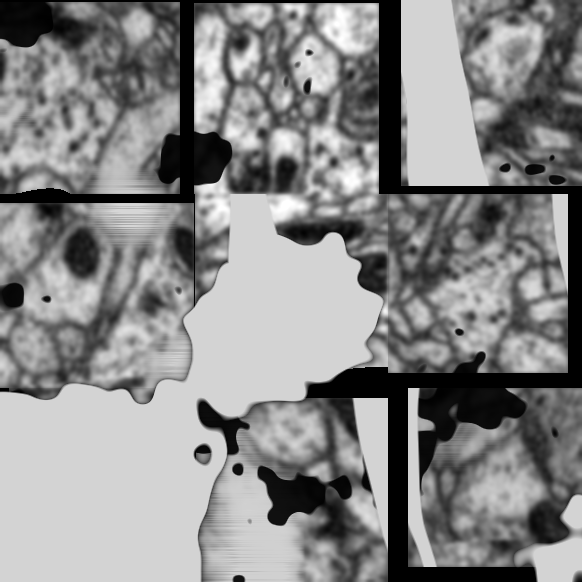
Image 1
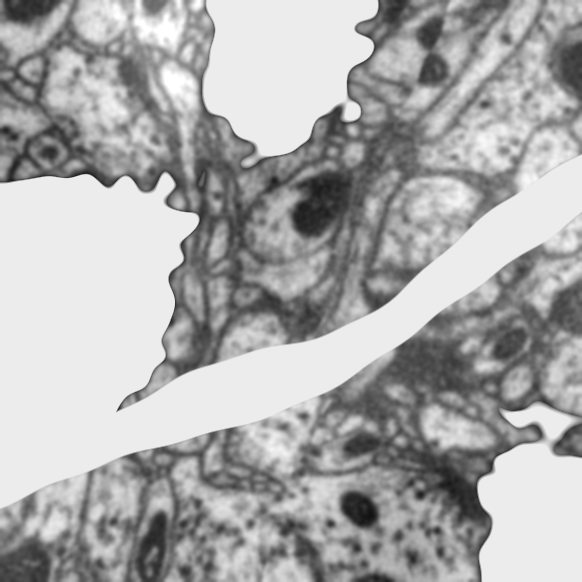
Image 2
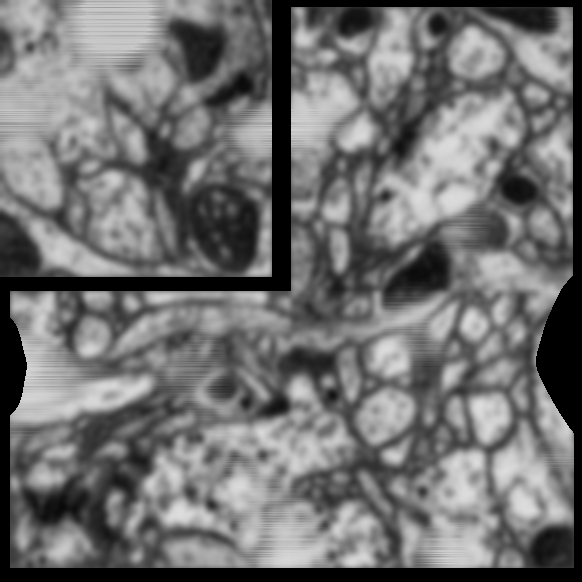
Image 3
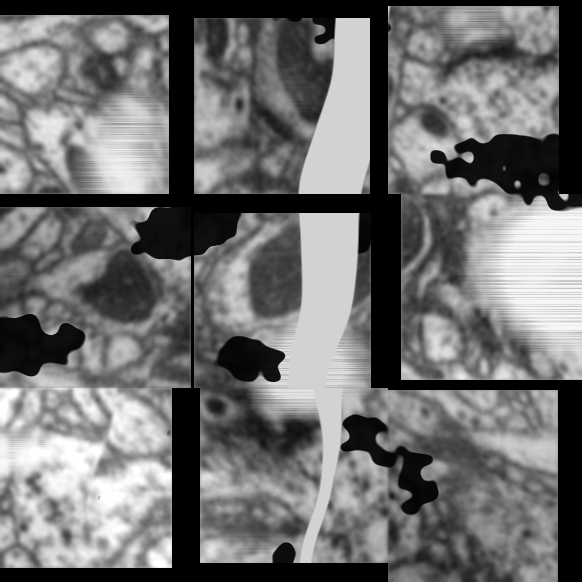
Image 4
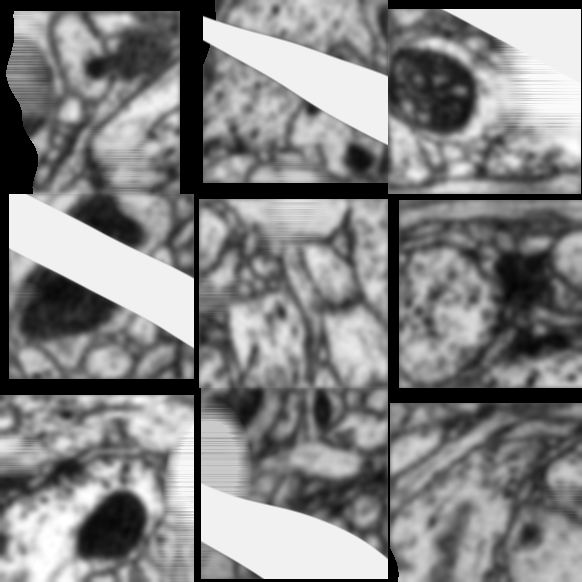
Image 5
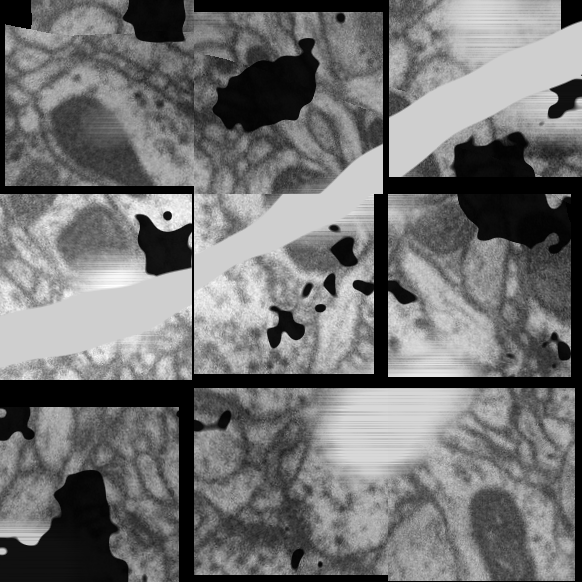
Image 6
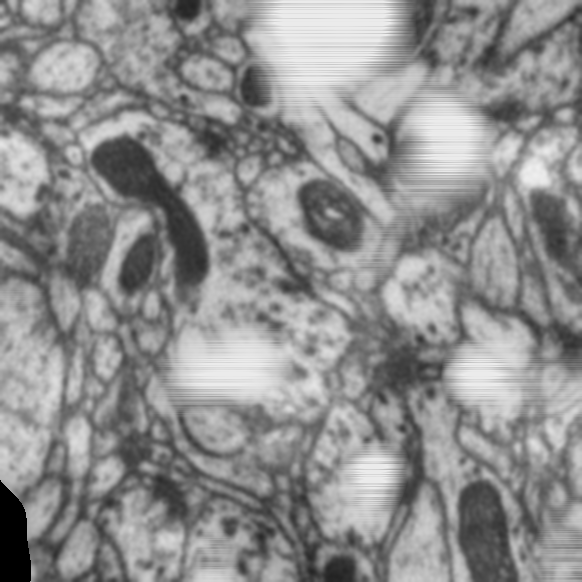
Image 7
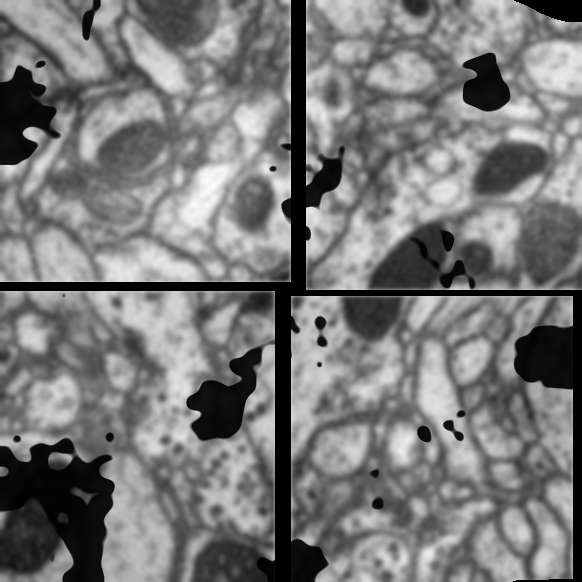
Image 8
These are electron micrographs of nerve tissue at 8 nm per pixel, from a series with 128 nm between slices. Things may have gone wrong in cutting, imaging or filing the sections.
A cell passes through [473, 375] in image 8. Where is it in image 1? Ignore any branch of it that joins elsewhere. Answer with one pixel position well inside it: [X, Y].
[418, 311]

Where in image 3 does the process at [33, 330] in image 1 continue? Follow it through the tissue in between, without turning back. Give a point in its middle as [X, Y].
[194, 129]

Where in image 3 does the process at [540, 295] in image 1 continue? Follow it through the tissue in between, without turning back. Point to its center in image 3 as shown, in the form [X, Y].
[340, 242]

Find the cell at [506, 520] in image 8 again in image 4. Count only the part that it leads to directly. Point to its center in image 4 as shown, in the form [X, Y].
[0, 536]

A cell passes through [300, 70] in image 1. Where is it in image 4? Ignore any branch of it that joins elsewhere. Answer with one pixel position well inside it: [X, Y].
[126, 424]

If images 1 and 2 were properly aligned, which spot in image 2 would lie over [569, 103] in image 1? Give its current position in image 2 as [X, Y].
[352, 295]

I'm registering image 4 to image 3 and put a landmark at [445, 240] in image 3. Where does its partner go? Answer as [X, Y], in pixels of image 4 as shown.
[123, 250]

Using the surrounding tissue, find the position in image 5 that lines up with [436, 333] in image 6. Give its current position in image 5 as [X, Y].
[133, 142]

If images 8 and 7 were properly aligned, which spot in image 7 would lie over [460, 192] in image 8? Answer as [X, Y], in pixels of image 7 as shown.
[160, 178]

